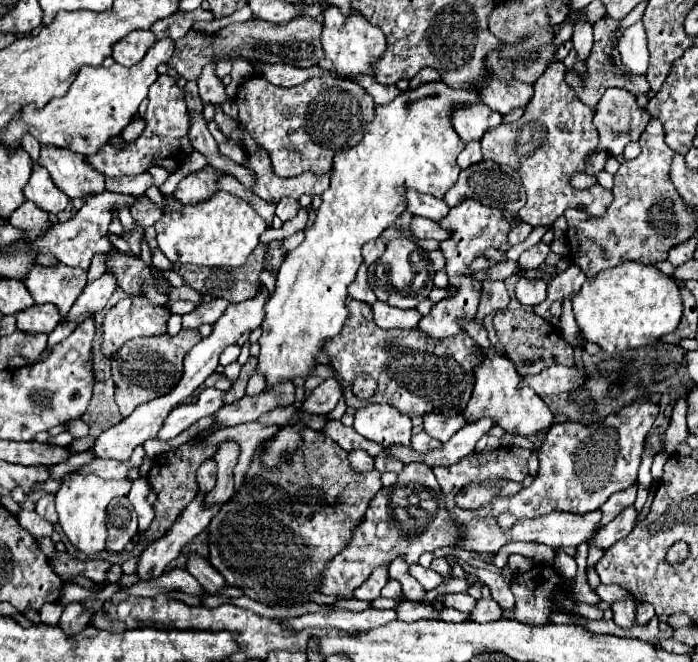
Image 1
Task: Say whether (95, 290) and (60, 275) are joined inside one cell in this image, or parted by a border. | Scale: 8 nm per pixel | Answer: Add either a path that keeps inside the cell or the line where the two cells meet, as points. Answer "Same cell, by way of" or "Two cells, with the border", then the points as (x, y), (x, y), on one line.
Two cells, with the border (66, 321), (69, 312), (71, 311), (71, 308), (74, 306), (74, 303), (80, 298), (80, 295), (84, 292), (84, 289), (87, 285), (87, 281)

